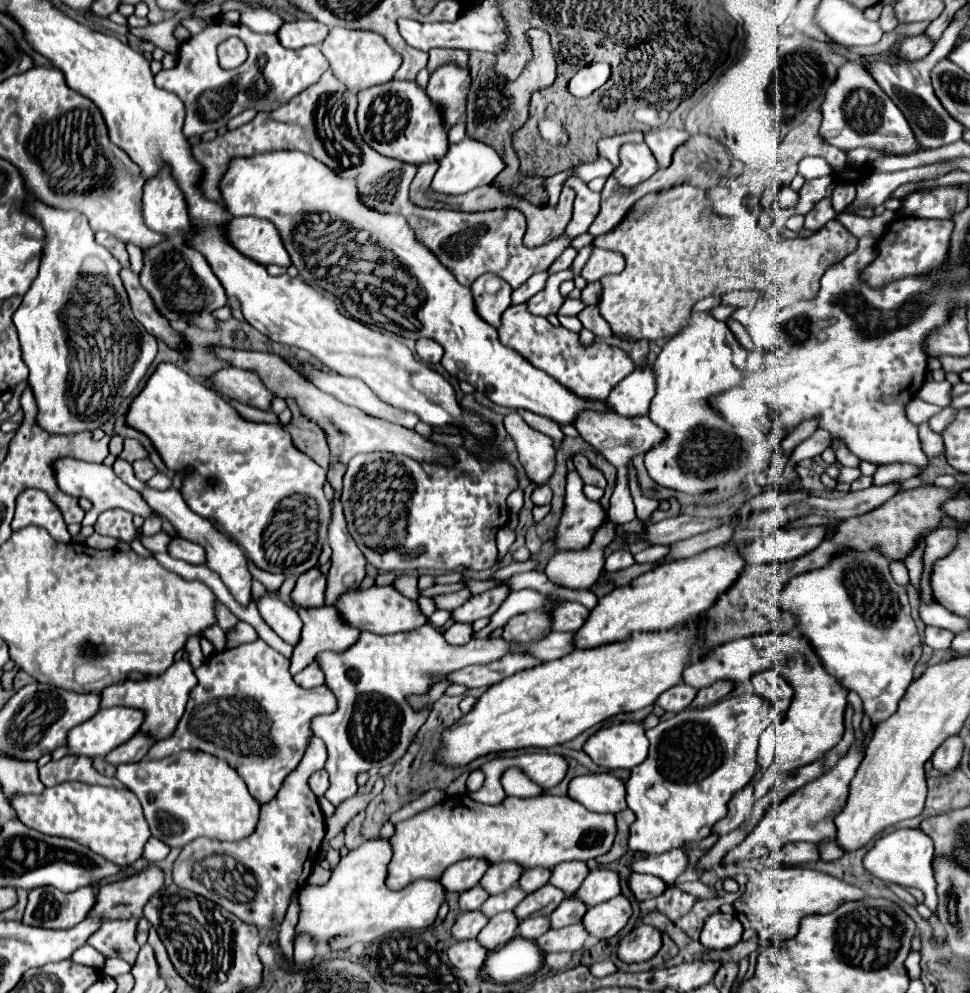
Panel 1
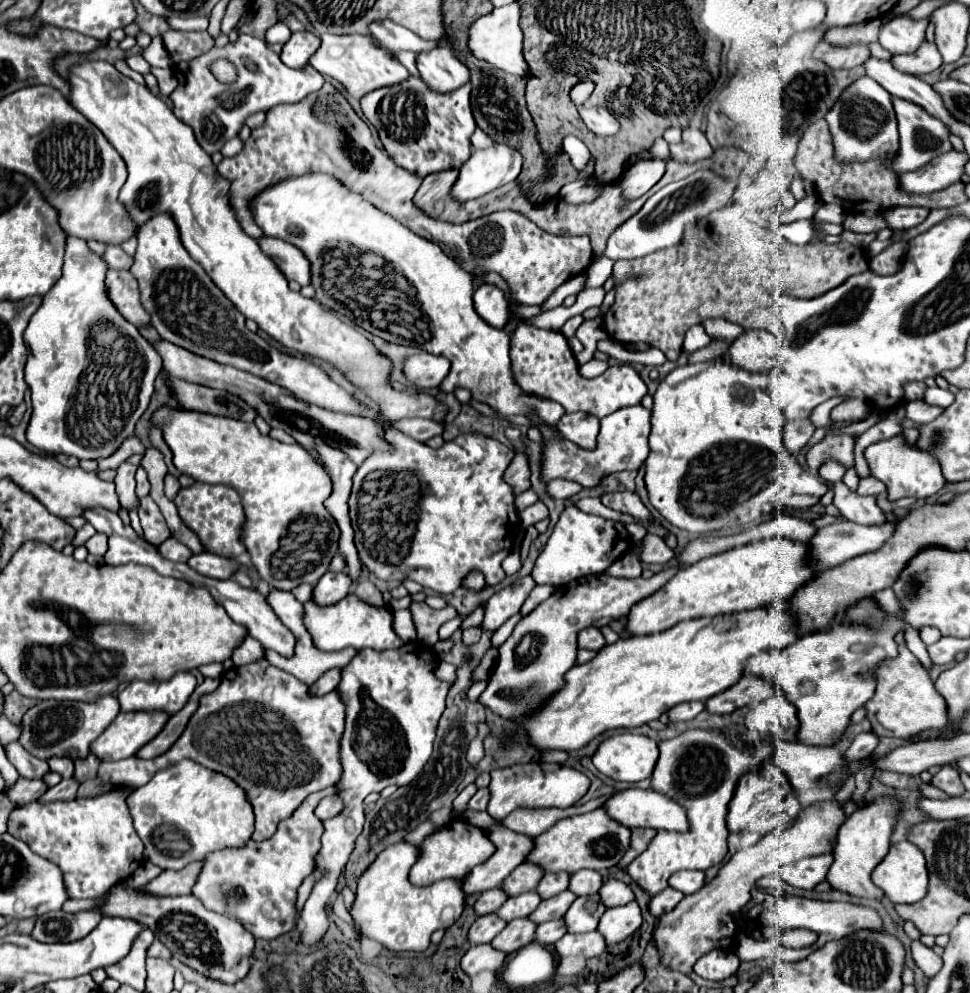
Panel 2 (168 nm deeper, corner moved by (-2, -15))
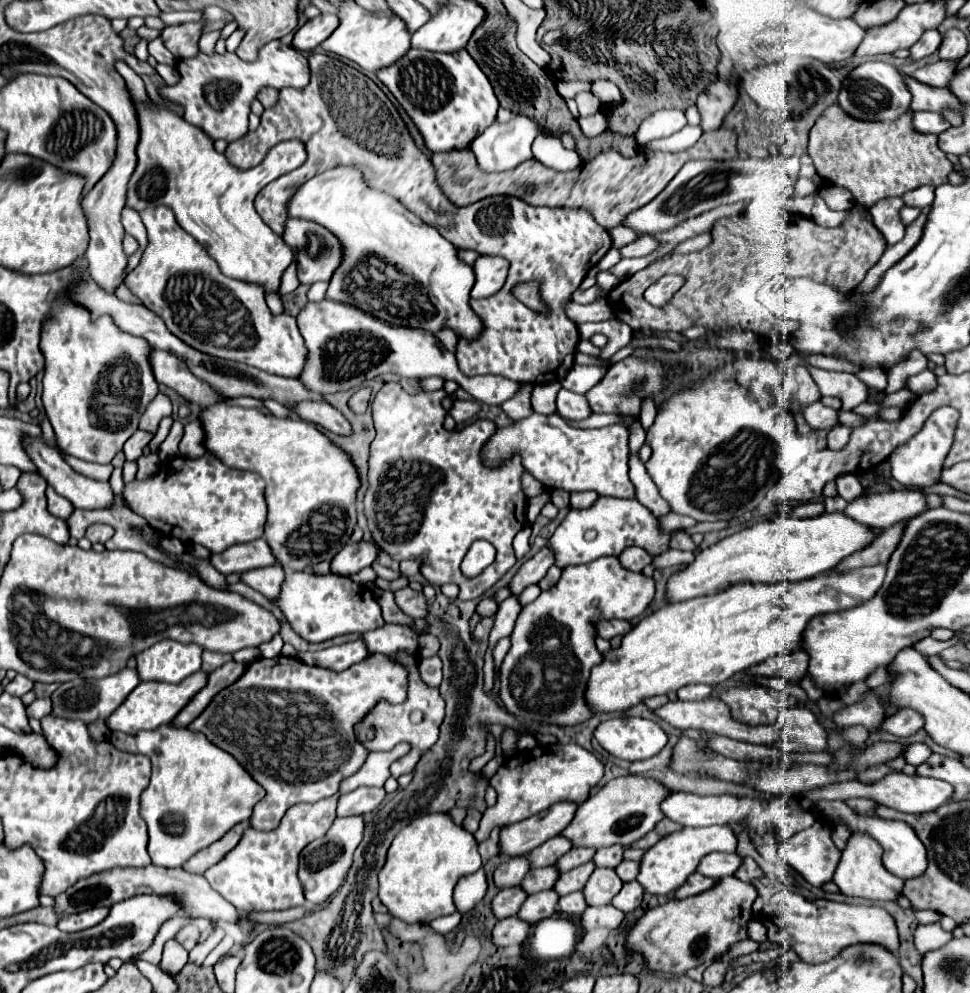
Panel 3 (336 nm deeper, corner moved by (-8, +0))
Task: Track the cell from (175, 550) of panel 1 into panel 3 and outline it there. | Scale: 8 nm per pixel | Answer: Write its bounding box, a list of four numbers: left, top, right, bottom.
[209,538,277,576]

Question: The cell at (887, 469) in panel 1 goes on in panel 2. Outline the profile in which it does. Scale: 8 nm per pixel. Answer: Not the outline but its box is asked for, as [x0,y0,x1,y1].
[831,483,885,525]

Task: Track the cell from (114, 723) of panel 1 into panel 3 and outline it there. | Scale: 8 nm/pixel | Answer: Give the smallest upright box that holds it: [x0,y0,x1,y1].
[105,672,207,734]

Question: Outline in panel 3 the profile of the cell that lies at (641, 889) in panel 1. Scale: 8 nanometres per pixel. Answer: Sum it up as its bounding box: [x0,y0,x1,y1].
[673,872,717,898]

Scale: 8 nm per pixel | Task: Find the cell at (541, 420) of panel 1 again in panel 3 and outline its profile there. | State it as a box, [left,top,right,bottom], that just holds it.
[531,382,561,414]

